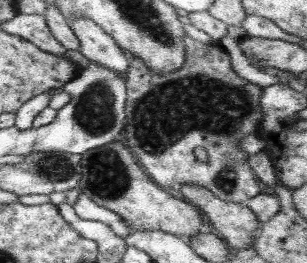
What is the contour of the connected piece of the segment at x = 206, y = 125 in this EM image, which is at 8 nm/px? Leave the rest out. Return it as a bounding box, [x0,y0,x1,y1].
[122,34,263,204]

